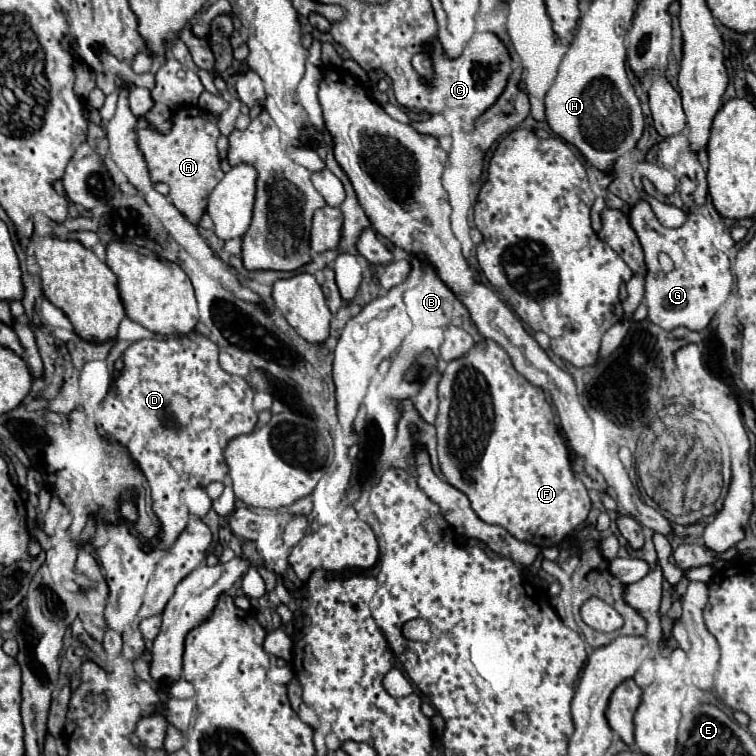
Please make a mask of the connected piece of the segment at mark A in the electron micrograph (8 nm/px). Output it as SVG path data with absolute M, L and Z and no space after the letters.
M200 106L178 108L172 116L172 128L166 134L150 128L150 122L146 118L138 120L140 150L148 160L152 182L166 182L170 186L168 196L172 204L176 204L176 208L180 208L180 212L184 212L184 216L192 224L198 224L206 214L208 194L224 178L216 148L218 138L218 116L202 110Z

